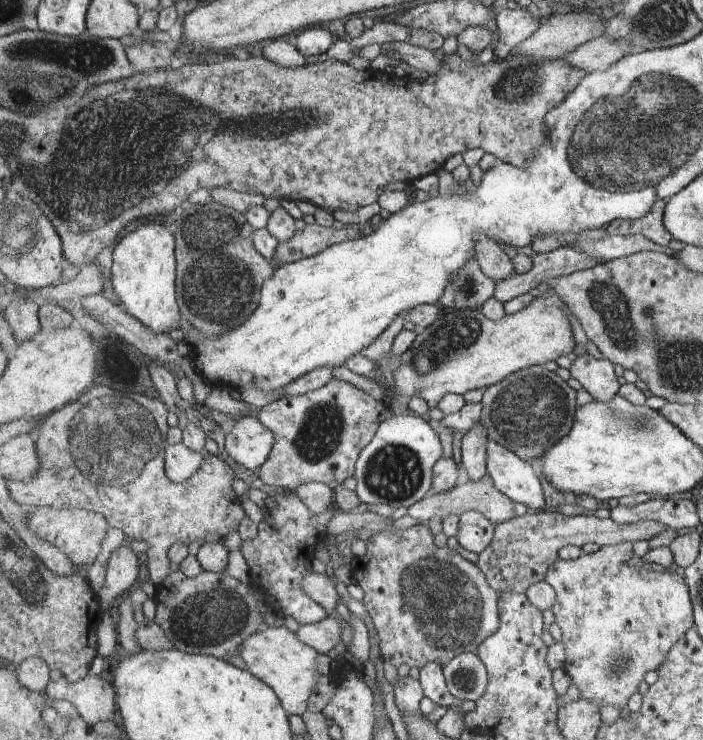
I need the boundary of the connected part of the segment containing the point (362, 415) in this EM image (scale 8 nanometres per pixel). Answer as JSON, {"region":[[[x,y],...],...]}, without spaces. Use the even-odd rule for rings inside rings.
{"region":[[[331,378],[327,384],[307,394],[279,398],[258,411],[257,416],[275,434],[273,450],[267,462],[260,467],[258,477],[264,484],[275,486],[279,491],[297,491],[301,484],[313,481],[339,488],[347,478],[355,477],[360,454],[373,442],[382,422],[394,417],[388,403],[375,400],[365,390],[339,378]]]}

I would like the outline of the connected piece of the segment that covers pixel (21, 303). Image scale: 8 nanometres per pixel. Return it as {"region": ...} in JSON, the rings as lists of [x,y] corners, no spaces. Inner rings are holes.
{"region":[[[25,298],[18,299],[6,308],[5,318],[9,320],[19,343],[35,338],[43,329],[39,309],[35,302]]]}

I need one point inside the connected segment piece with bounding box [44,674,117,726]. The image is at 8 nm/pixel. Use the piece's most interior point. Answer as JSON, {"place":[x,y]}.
{"place":[93,697]}

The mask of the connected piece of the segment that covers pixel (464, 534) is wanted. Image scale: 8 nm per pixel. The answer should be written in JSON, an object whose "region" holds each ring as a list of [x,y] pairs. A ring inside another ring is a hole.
{"region":[[[479,511],[465,512],[460,516],[458,544],[469,552],[480,555],[485,552],[496,531],[496,526]]]}

